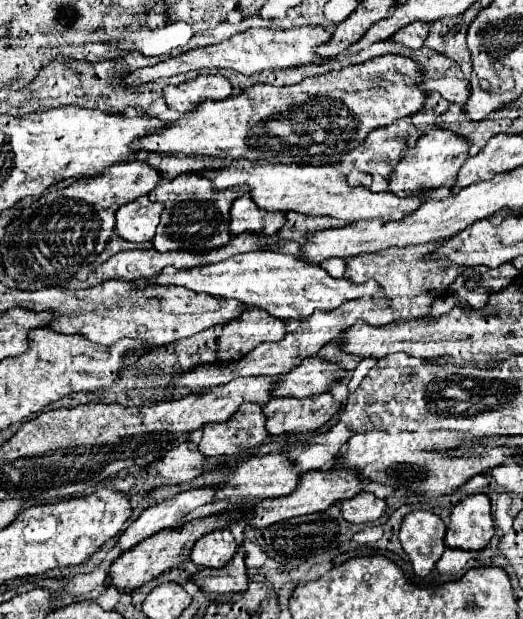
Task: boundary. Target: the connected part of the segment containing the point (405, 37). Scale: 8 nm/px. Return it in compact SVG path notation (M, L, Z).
M416 21L416 23L410 23L408 27L402 27L400 31L396 31L390 39L396 41L396 43L402 43L410 49L420 49L426 35L428 35L428 29L430 25L424 23L424 21Z

